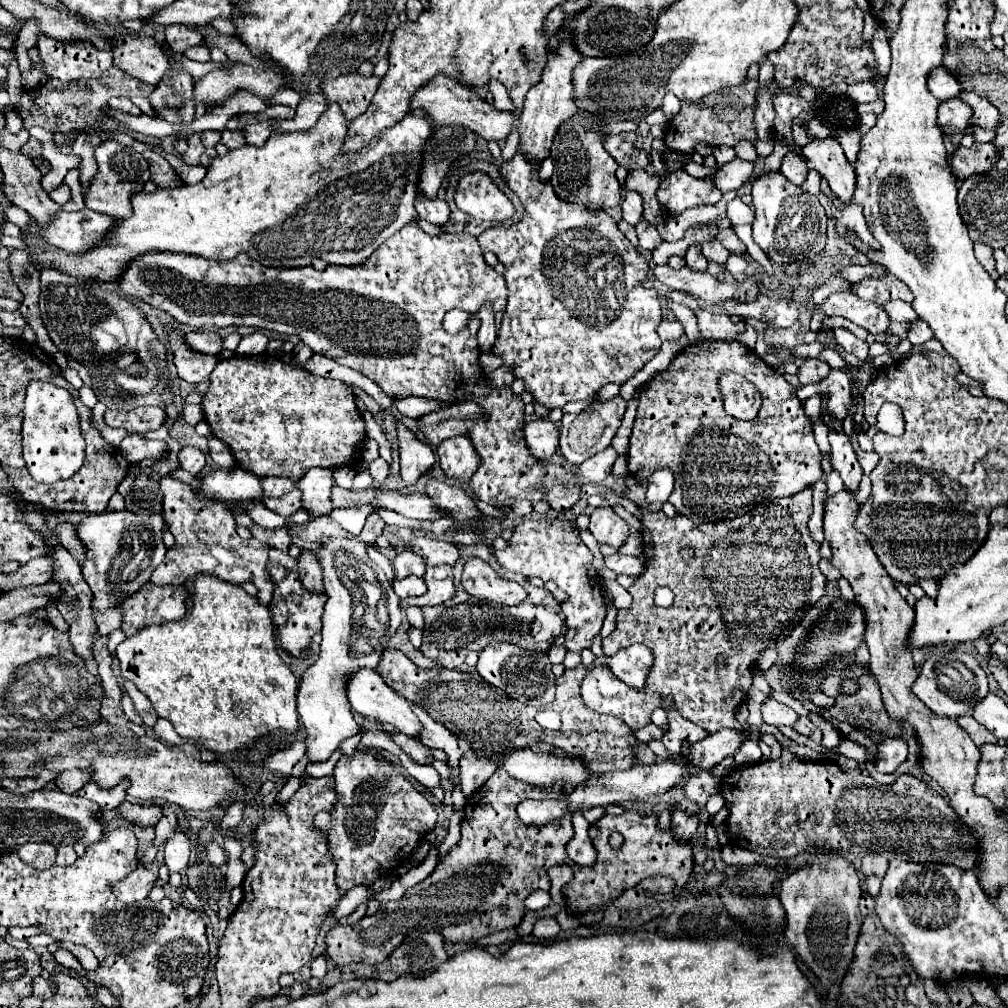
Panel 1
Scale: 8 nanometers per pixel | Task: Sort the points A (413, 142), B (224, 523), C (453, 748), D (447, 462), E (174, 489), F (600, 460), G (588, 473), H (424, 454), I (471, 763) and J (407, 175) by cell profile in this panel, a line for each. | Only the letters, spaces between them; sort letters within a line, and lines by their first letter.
A J
B E
C
D
F G
H
I

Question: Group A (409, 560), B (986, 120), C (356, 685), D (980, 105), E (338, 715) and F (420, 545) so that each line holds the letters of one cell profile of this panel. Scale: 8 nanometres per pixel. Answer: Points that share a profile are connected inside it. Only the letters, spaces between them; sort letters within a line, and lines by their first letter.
A
B D
C
E
F

